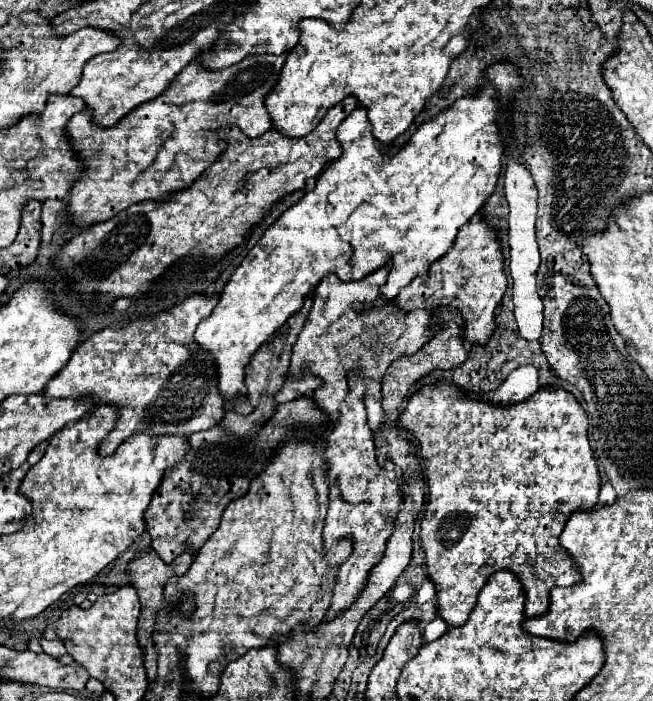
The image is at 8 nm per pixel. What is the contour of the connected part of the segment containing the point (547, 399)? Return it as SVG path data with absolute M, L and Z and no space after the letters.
M441 382L437 386L423 386L409 400L405 412L399 418L399 426L403 430L413 432L415 440L419 442L419 452L421 452L423 466L425 466L425 478L427 478L429 494L427 494L425 512L423 512L423 518L421 518L421 548L423 548L423 554L425 554L429 580L437 588L439 616L449 626L463 626L467 622L467 616L471 614L471 608L475 606L475 598L477 598L481 586L485 586L489 576L499 572L499 570L509 570L519 578L519 582L521 582L521 586L523 586L523 590L527 594L525 616L527 618L541 616L549 606L549 590L553 586L573 586L573 584L579 582L579 572L575 572L575 566L571 564L571 558L559 546L559 534L563 532L571 512L593 510L593 506L597 504L597 496L599 496L601 478L599 478L597 462L593 458L589 440L587 440L587 426L589 426L587 414L581 408L581 404L573 398L573 394L569 394L563 388L539 388L539 392L535 392L531 398L527 398L525 402L515 404L515 406L491 406L491 404L479 402L479 400L459 400L461 394L465 394L465 392L459 390L457 386L449 384L449 382Z

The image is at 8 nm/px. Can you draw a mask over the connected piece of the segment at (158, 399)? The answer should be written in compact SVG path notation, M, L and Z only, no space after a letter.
M193 294L181 304L173 306L171 310L147 318L147 320L133 320L127 324L121 324L117 328L107 328L97 334L93 334L89 340L79 344L69 358L67 366L47 384L43 390L43 402L51 402L53 398L73 398L83 400L83 396L91 398L95 406L115 406L119 410L119 420L111 434L107 434L99 444L99 456L113 454L121 442L125 442L131 434L147 434L147 436L187 436L199 430L213 428L221 422L225 408L223 398L217 390L217 376L215 376L215 362L207 352L203 352L195 340L193 332L197 324L209 316L209 312L215 308L219 296L213 296L211 300L203 294Z

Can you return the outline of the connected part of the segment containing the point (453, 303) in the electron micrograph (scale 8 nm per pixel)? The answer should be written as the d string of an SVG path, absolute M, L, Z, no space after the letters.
M471 220L463 228L459 228L453 248L449 248L445 256L431 264L429 280L427 282L413 280L413 284L403 288L393 302L403 312L415 312L417 308L435 310L439 306L457 310L465 322L463 324L465 342L485 346L497 328L495 308L501 302L505 290L507 278L503 272L503 256L497 234L485 224L485 220Z

